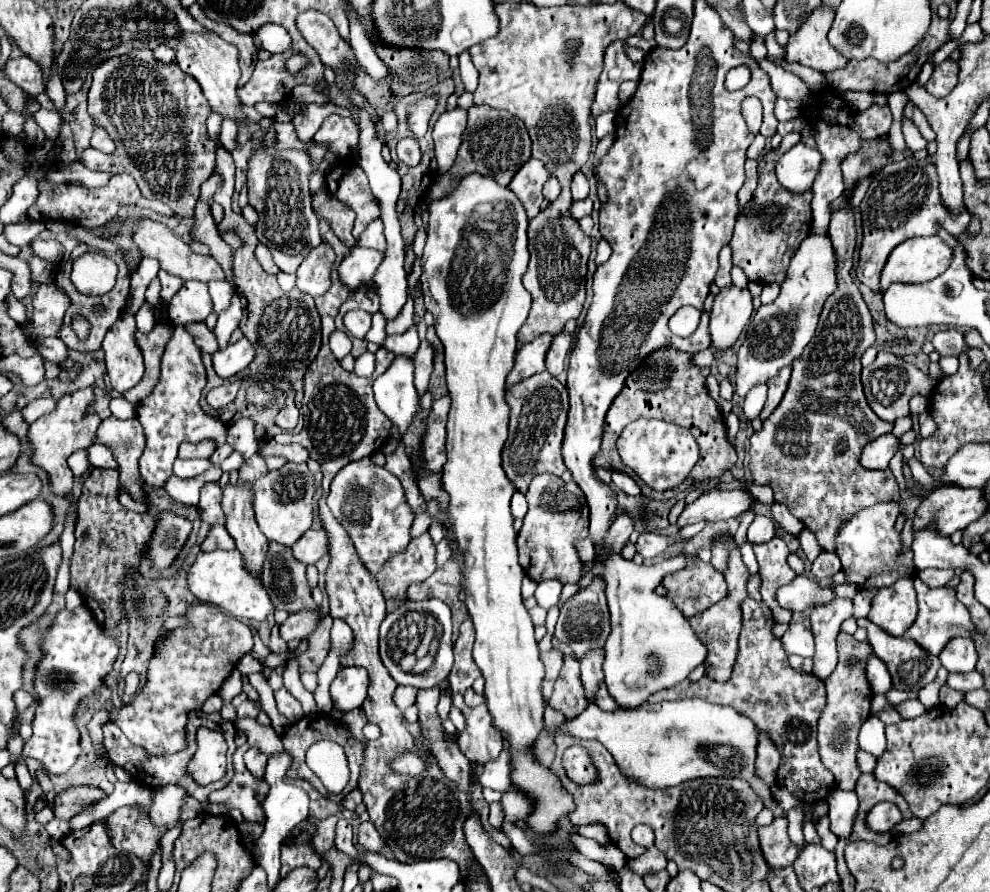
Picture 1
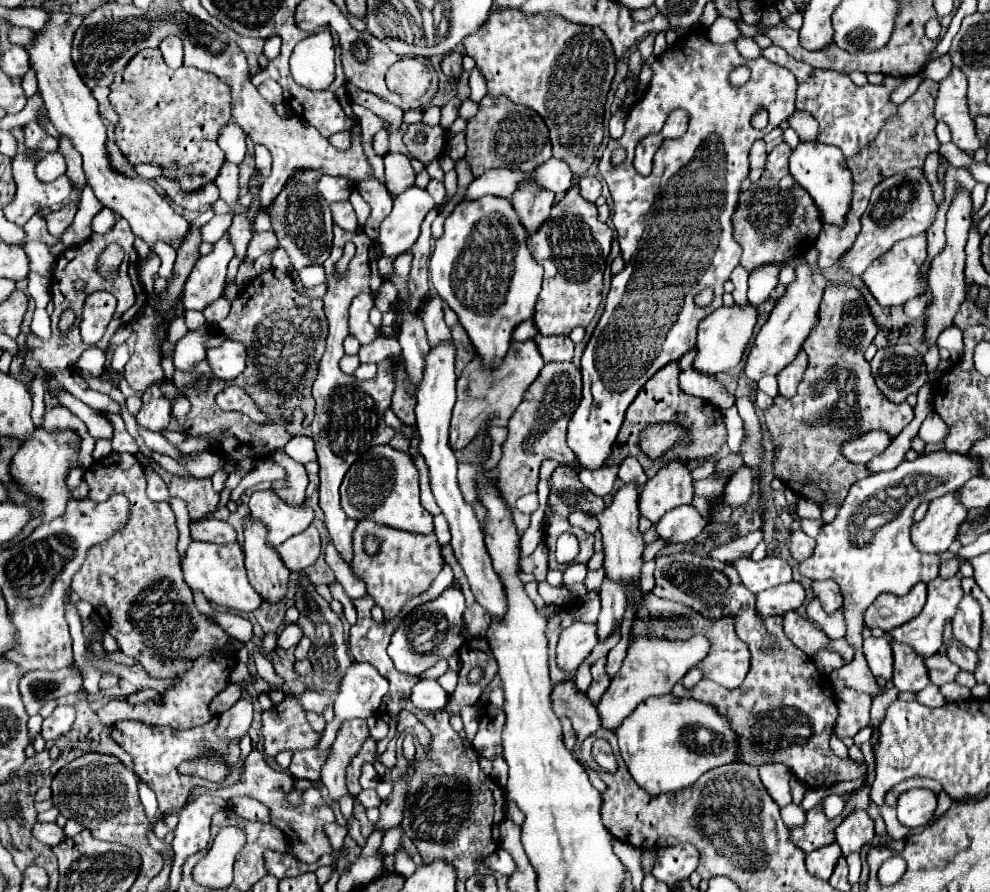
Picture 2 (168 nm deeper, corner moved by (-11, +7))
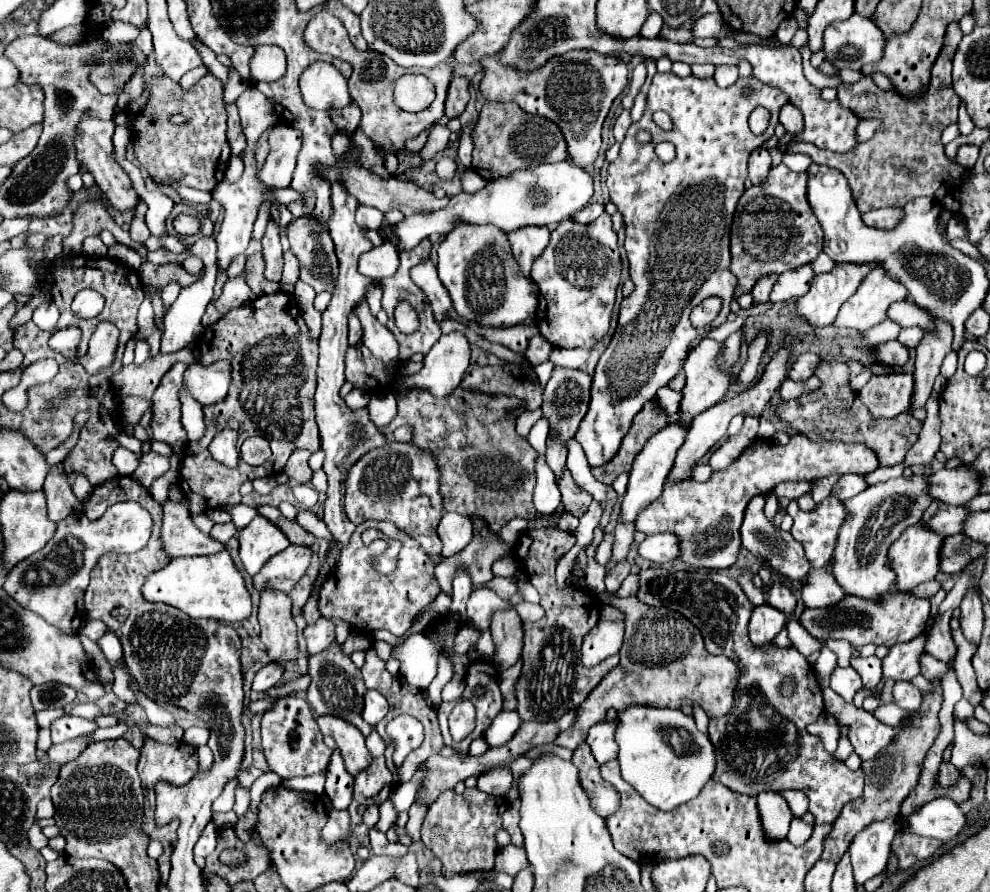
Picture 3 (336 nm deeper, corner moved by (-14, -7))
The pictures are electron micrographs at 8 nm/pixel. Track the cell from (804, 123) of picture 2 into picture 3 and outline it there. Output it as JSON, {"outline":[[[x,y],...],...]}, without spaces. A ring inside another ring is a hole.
{"outline":[[[786,103],[786,105],[780,109],[780,123],[782,123],[782,125],[786,127],[786,131],[790,131],[792,135],[800,133],[802,127],[804,127],[804,121],[802,121],[800,111],[798,111],[794,105],[790,105],[790,103]]]}

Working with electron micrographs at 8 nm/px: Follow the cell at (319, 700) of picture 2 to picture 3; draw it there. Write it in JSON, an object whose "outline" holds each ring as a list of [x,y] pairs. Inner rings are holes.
{"outline":[[[324,715],[318,717],[318,727],[326,737],[332,737],[341,751],[342,759],[346,763],[346,769],[356,775],[358,771],[362,771],[364,767],[370,765],[372,757],[364,745],[364,735],[360,733],[358,727],[354,727],[352,723],[346,723],[340,717],[332,717],[332,715]]]}

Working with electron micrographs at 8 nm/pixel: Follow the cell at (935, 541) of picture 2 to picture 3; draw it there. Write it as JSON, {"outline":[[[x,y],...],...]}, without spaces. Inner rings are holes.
{"outline":[[[924,525],[908,527],[888,549],[888,567],[896,573],[896,589],[910,593],[916,585],[932,581],[938,573],[942,537]]]}

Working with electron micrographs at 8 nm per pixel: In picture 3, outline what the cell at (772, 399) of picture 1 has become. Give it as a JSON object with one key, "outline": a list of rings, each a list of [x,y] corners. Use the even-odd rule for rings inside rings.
{"outline":[[[812,353],[800,355],[796,359],[792,371],[790,371],[790,379],[794,379],[794,381],[806,381],[814,373],[814,369],[818,367],[818,363],[820,363],[818,355],[812,355]]]}

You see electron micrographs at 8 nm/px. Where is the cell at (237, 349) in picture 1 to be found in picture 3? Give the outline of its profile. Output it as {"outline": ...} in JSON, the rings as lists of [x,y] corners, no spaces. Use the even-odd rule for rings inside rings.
{"outline":[[[226,361],[202,367],[192,363],[184,373],[184,387],[202,407],[222,401],[230,387],[230,365]]]}

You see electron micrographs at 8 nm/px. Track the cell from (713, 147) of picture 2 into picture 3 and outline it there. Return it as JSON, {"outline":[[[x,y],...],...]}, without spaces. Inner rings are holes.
{"outline":[[[660,73],[654,75],[652,87],[646,95],[644,115],[638,123],[630,125],[626,139],[620,147],[620,157],[610,163],[608,179],[606,179],[610,201],[616,203],[618,211],[624,215],[624,223],[626,223],[624,249],[630,259],[630,277],[636,289],[620,305],[622,309],[620,309],[618,329],[612,337],[612,343],[608,345],[608,349],[598,361],[594,383],[592,383],[590,409],[576,433],[576,441],[582,445],[590,467],[600,467],[616,455],[622,437],[632,425],[634,415],[684,365],[688,343],[696,339],[698,335],[704,335],[708,329],[718,327],[726,321],[726,315],[730,313],[730,301],[736,289],[736,277],[730,271],[732,215],[740,195],[744,193],[744,179],[748,177],[746,161],[750,153],[758,149],[774,133],[774,127],[770,127],[768,123],[768,129],[762,135],[754,135],[748,127],[748,117],[750,117],[750,111],[754,111],[756,107],[766,107],[770,111],[770,119],[776,119],[778,123],[778,113],[784,103],[788,103],[788,97],[784,97],[780,89],[760,83],[756,77],[738,79],[732,87],[720,89],[714,79],[660,77]],[[744,89],[750,89],[750,93],[742,95]],[[658,109],[670,115],[672,119],[670,131],[664,131],[652,121],[652,113]],[[638,131],[648,131],[652,135],[652,141],[646,145],[640,145],[636,141]],[[660,141],[674,143],[676,147],[674,161],[664,163],[658,159],[654,149]],[[710,295],[722,297],[722,311],[708,325],[708,329],[696,329],[690,325],[690,319],[688,319],[690,311],[702,299]]]}

